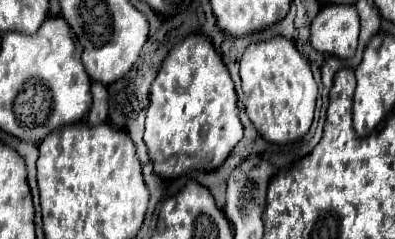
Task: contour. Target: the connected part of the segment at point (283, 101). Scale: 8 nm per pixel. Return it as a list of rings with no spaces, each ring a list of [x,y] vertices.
[[[274,37],[270,41],[248,45],[240,61],[240,77],[246,115],[266,141],[284,145],[298,141],[308,133],[314,119],[318,85],[310,63],[300,55],[294,41]]]

